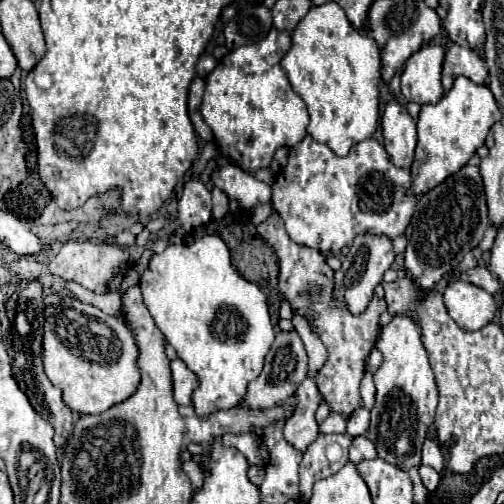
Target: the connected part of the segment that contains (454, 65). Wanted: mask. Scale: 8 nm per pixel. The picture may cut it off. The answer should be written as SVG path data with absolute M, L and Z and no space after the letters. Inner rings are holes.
M452 45L446 51L446 59L444 59L444 69L442 69L442 85L448 91L454 83L456 77L468 77L470 81L474 81L476 85L486 85L488 79L488 69L484 59L468 47L462 45Z

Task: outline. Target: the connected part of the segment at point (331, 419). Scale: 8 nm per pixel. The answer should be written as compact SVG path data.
M330 413L320 425L320 433L346 433L346 417L340 413Z

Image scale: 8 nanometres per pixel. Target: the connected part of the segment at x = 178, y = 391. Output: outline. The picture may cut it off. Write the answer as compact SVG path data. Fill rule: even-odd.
M174 359L170 361L170 371L172 371L172 391L174 391L174 401L178 405L190 405L192 403L192 391L198 387L196 375L180 361Z

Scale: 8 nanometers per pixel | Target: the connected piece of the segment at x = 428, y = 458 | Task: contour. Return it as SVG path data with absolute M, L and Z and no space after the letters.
M430 439L424 441L424 447L422 447L422 463L434 467L436 471L442 471L442 467L444 467L444 453L442 453L442 449L440 449L438 443L434 443Z

